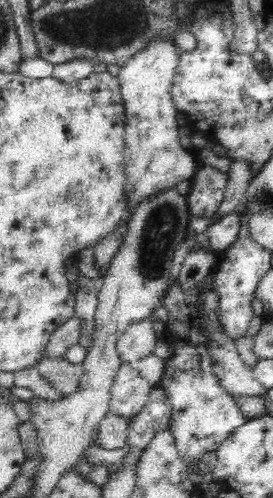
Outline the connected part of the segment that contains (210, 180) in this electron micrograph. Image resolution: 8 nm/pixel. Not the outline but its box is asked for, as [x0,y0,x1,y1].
[186,165,228,219]

